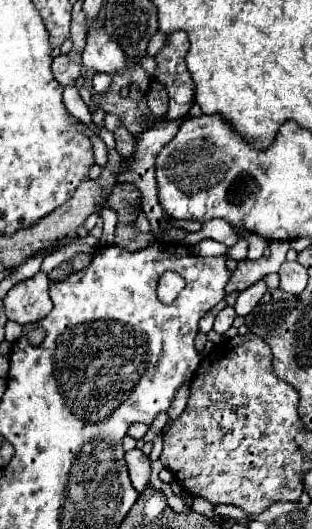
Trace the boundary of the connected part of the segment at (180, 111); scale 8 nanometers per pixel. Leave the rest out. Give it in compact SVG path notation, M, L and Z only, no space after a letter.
M169 90L169 94L171 94L171 100L169 100L169 112L167 112L167 118L169 118L169 120L183 120L183 118L187 118L191 106L189 106L189 104L187 104L187 106L177 104L177 102L173 100L173 90Z

